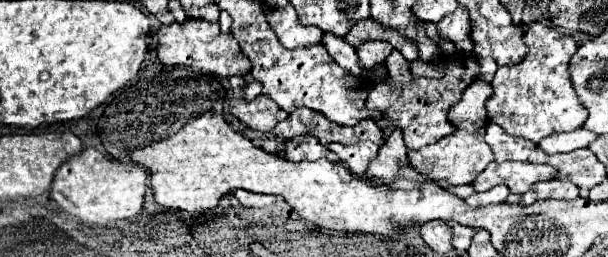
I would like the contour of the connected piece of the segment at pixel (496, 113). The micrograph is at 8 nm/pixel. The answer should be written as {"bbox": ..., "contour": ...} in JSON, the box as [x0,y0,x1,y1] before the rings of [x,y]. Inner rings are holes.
{"bbox":[486,22,588,144],"contour":[[[540,22],[528,26],[524,40],[530,48],[526,60],[514,66],[500,66],[496,72],[492,82],[494,96],[486,102],[490,122],[502,126],[508,134],[528,138],[534,144],[554,132],[572,132],[582,128],[588,118],[588,110],[580,102],[568,70],[568,62],[578,50],[576,42],[570,36],[560,36],[556,30],[550,30]]]}

